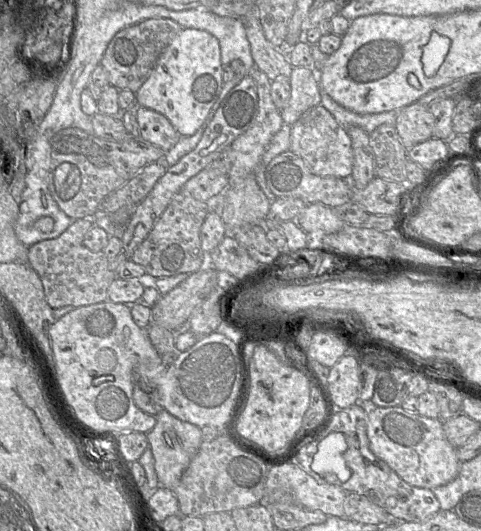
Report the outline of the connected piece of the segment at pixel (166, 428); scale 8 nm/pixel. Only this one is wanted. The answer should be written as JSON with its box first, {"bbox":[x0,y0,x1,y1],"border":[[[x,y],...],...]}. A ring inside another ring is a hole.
{"bbox":[146,409,202,489],"border":[[[165,409],[155,417],[155,426],[146,433],[148,445],[154,457],[154,469],[159,487],[173,489],[202,442],[201,428],[176,418]]]}

